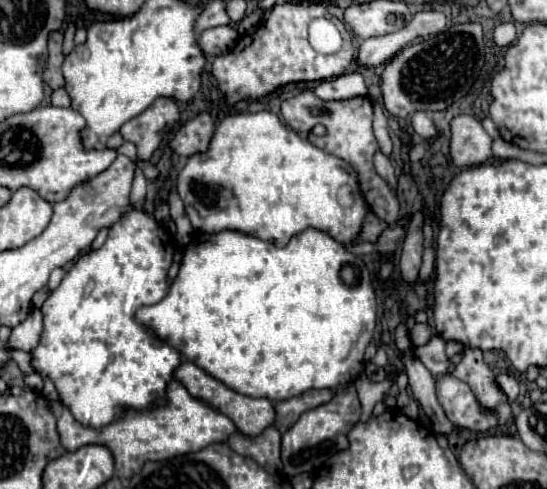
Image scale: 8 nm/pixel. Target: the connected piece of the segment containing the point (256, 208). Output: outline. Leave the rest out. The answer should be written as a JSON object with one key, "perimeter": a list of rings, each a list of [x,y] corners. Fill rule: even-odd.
{"perimeter":[[[236,113],[224,117],[216,127],[216,137],[212,139],[212,149],[208,153],[196,153],[188,159],[184,169],[178,173],[176,189],[184,201],[184,209],[192,227],[204,233],[218,233],[220,229],[240,229],[242,233],[258,235],[274,245],[288,245],[288,241],[308,227],[328,233],[334,241],[350,245],[362,229],[362,221],[368,213],[368,205],[360,191],[360,179],[356,169],[340,157],[334,157],[308,139],[302,139],[296,131],[286,127],[274,113]],[[348,185],[354,193],[354,203],[342,207],[338,203],[338,189]]]}

